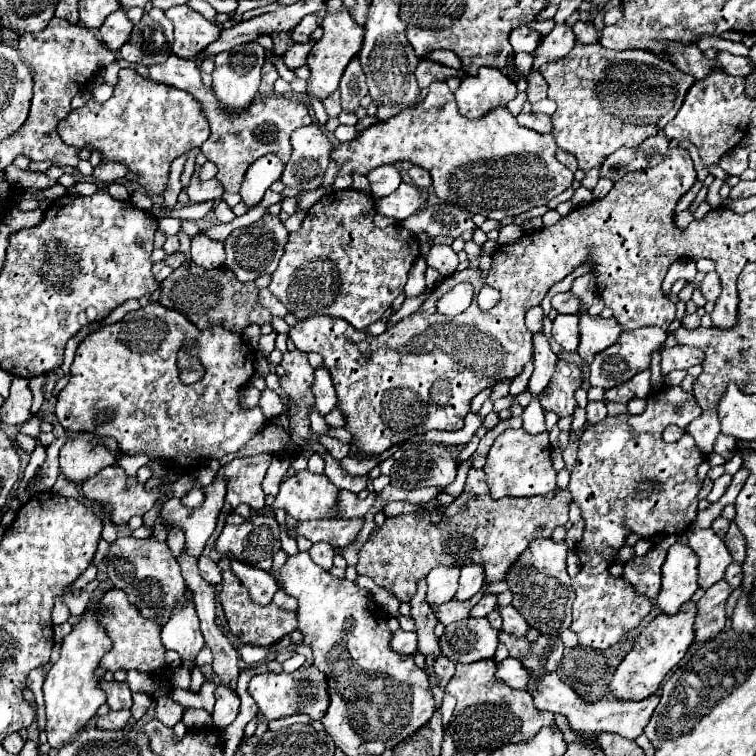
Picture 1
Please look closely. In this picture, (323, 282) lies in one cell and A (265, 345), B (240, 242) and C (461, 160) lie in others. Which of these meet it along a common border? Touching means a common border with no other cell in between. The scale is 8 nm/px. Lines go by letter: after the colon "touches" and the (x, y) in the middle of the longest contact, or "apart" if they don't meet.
A: apart
B: touches (282, 254)
C: touches (342, 189)

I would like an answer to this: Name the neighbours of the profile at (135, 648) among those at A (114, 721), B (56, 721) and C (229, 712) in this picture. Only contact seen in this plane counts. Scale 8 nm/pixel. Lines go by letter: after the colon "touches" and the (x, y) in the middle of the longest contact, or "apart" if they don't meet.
A: apart
B: touches (106, 635)
C: apart

